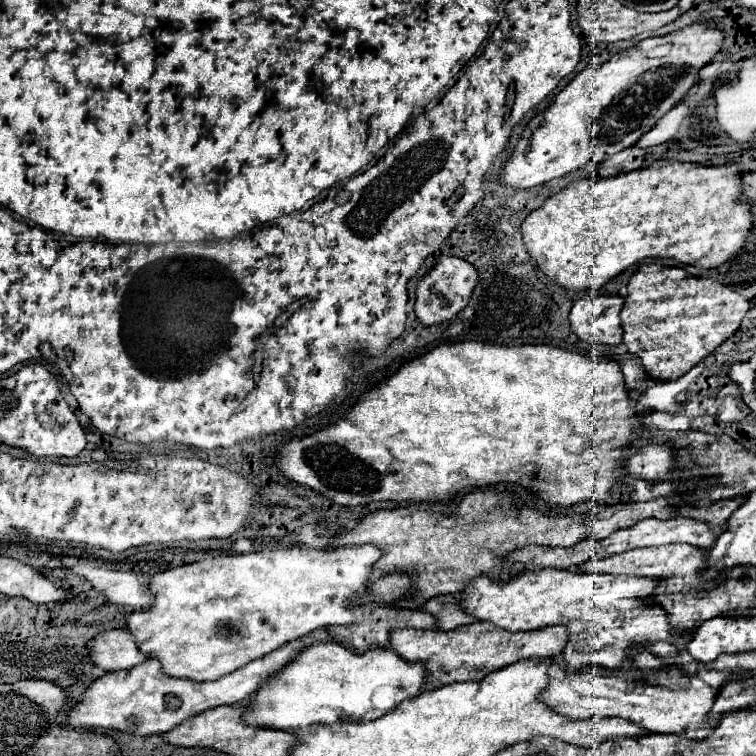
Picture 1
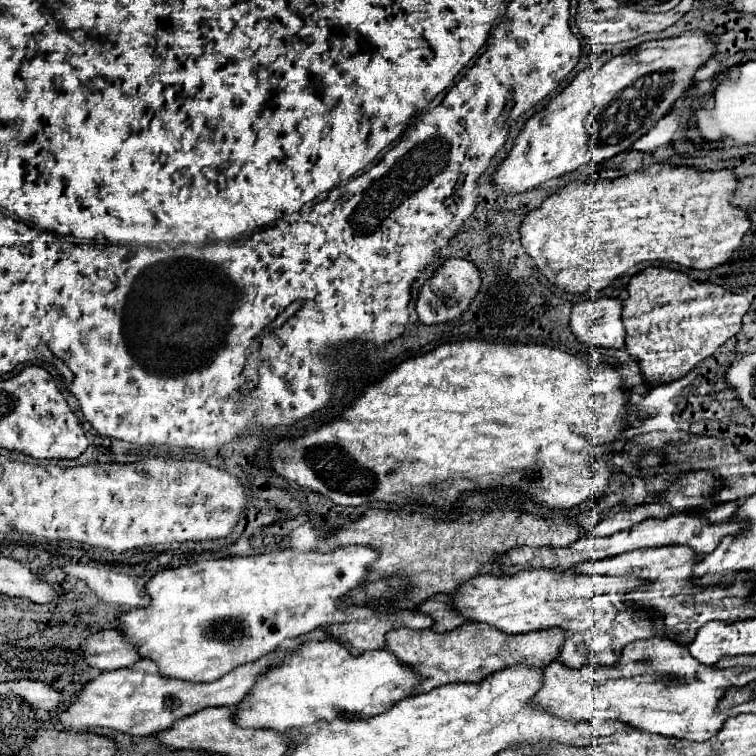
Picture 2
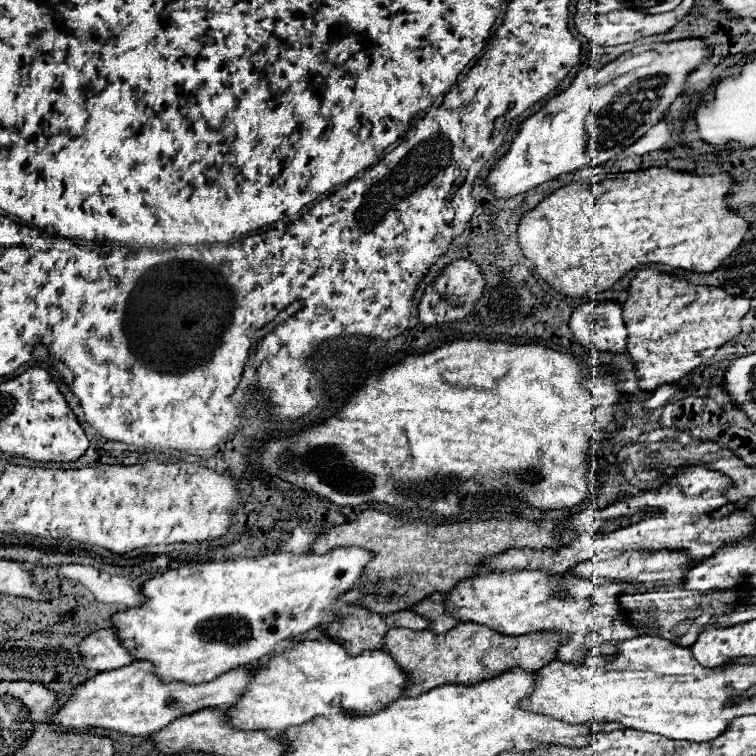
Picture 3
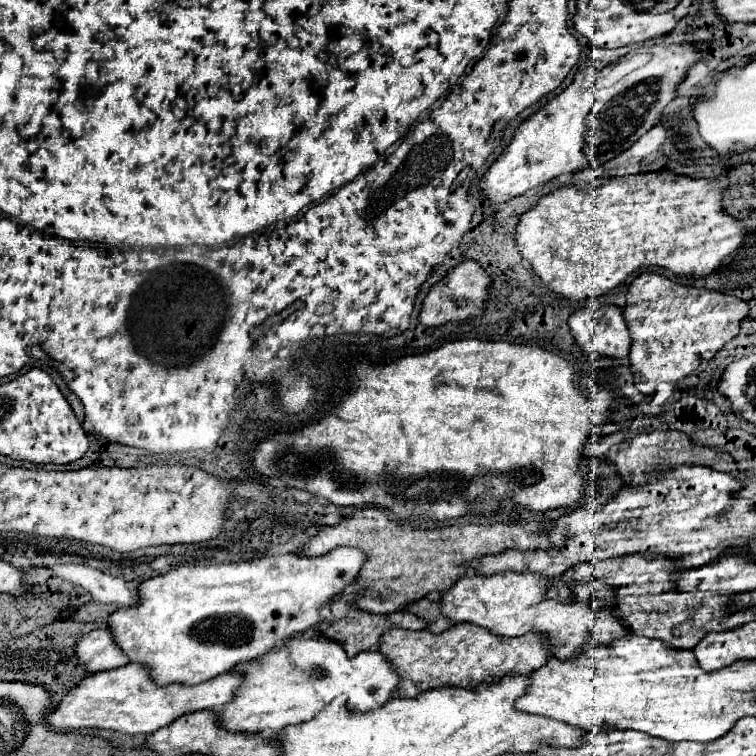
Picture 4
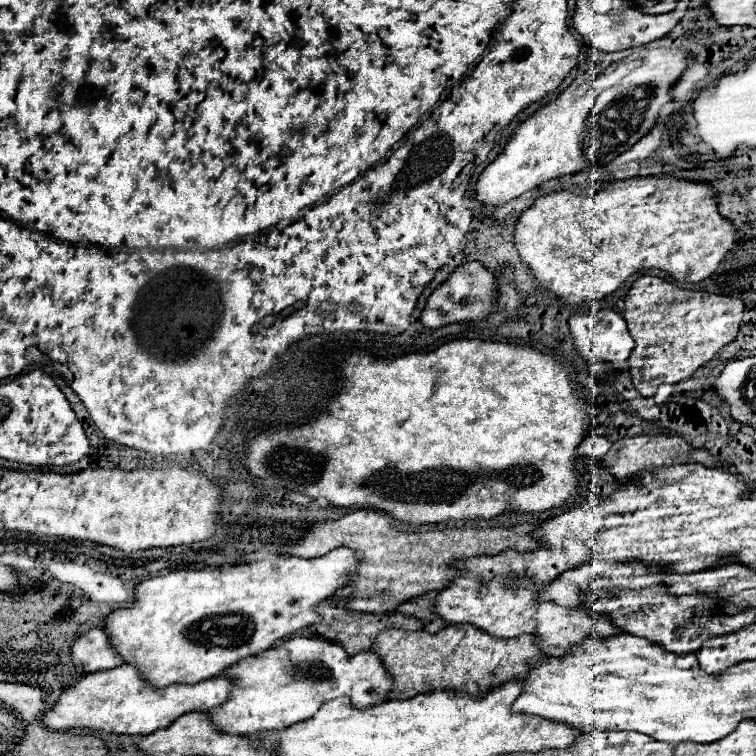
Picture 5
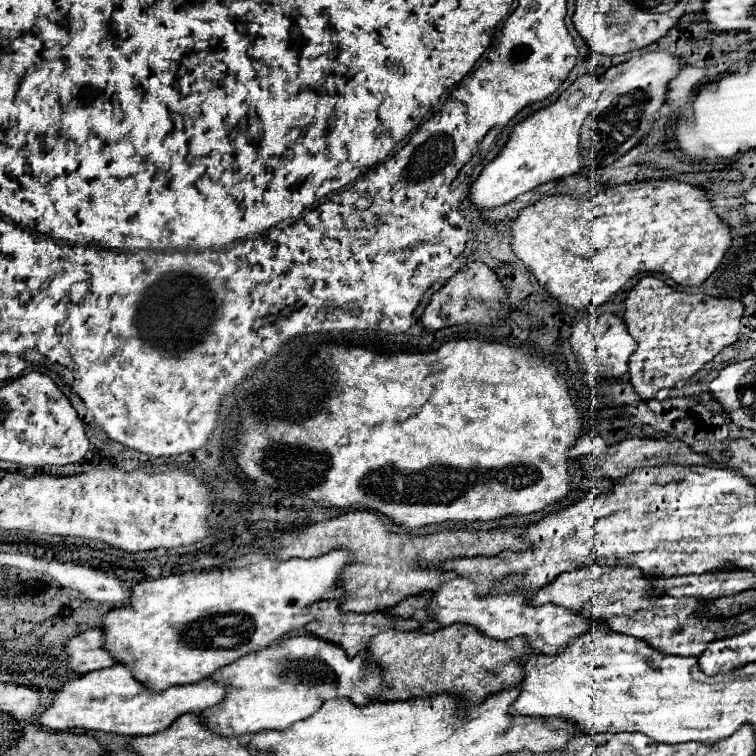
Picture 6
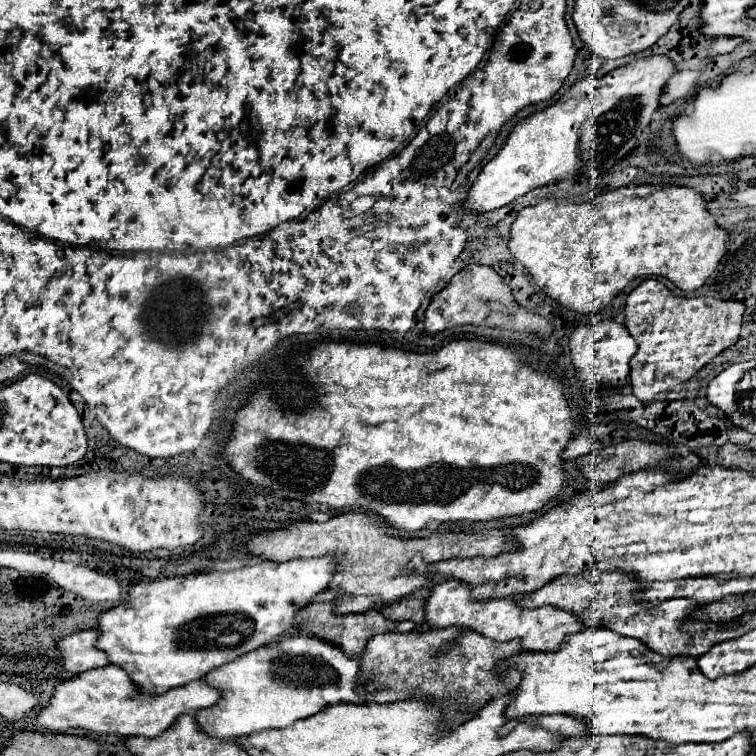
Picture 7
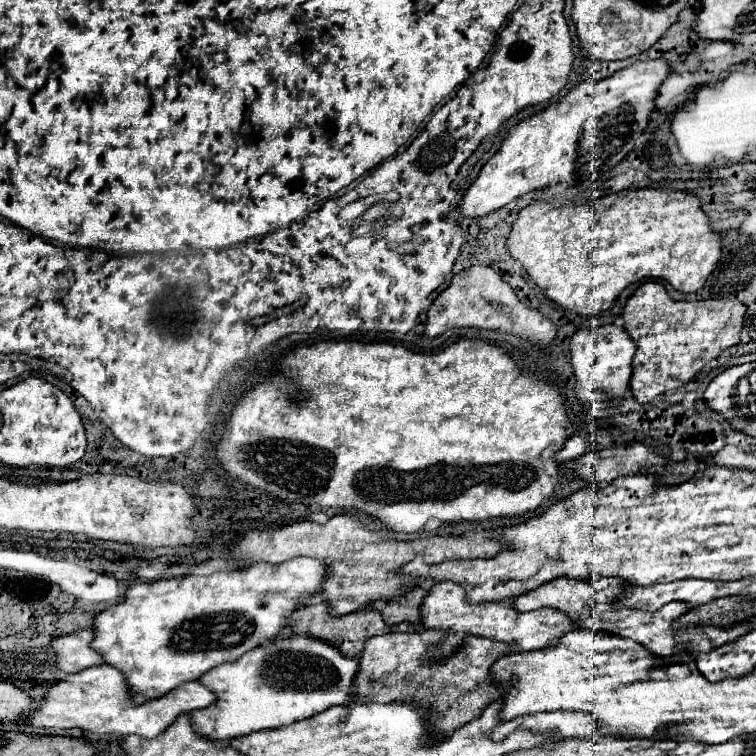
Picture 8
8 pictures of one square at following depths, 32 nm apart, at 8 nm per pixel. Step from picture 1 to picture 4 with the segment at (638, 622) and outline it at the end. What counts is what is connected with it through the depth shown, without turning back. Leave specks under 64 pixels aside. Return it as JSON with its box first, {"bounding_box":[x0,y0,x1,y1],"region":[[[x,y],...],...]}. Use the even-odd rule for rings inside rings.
{"bounding_box":[440,574,628,660],"region":[[[496,574],[496,576],[462,576],[458,578],[458,584],[454,588],[442,592],[440,598],[440,612],[452,620],[452,622],[470,622],[476,626],[482,626],[490,630],[496,636],[522,636],[526,632],[540,632],[546,636],[546,642],[550,642],[550,652],[560,658],[568,660],[578,654],[578,648],[586,644],[586,640],[598,640],[602,644],[616,640],[620,636],[628,636],[626,628],[614,620],[614,612],[610,608],[604,608],[600,612],[594,612],[590,608],[590,588],[582,588],[582,584],[574,586],[574,592],[578,592],[578,600],[574,604],[558,604],[550,598],[546,598],[548,584],[552,580],[542,580],[536,574]]]}

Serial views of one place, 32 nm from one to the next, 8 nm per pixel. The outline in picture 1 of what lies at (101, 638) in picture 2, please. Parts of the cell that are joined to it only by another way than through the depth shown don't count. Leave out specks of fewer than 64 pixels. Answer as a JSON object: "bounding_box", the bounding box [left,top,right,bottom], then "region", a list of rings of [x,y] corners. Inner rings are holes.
{"bounding_box":[88,630,148,672],"region":[[[128,630],[102,632],[88,642],[88,648],[90,648],[90,660],[106,672],[128,670],[148,658],[136,648],[134,636],[130,636]]]}

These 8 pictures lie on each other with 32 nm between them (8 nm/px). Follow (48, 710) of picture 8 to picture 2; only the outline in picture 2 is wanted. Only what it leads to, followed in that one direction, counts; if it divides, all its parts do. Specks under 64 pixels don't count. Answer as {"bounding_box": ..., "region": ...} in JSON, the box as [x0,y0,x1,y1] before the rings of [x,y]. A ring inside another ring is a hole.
{"bounding_box":[58,652,286,736],"region":[[[272,652],[252,664],[244,664],[224,674],[220,680],[194,684],[182,680],[168,680],[158,674],[158,666],[152,660],[138,660],[132,668],[120,668],[112,672],[102,672],[98,678],[90,680],[78,698],[60,712],[58,720],[68,730],[88,730],[88,728],[112,728],[132,736],[152,736],[158,734],[180,720],[208,706],[236,706],[242,702],[246,692],[254,686],[254,680],[266,672],[274,662],[282,660],[286,652]]]}

